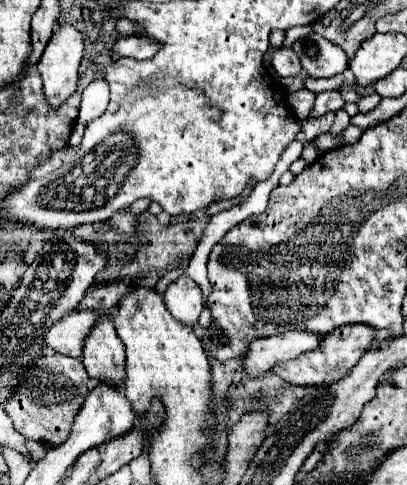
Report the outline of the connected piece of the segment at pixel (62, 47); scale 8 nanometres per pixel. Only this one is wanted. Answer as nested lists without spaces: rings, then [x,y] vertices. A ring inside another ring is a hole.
[[[57,24],[55,34],[51,36],[37,68],[43,80],[43,92],[49,100],[51,106],[61,106],[75,90],[77,90],[77,80],[79,80],[79,62],[83,56],[83,38],[81,32],[73,24]]]

